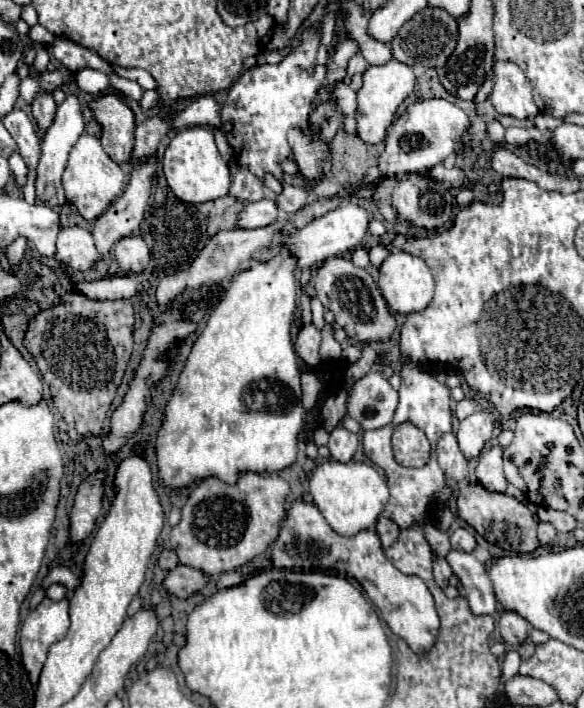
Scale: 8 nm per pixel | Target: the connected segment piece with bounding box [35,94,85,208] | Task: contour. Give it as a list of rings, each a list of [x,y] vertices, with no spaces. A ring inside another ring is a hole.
[[[67,94],[67,98],[57,106],[53,124],[45,132],[45,138],[41,142],[41,158],[37,164],[37,180],[35,180],[35,192],[37,192],[39,202],[45,202],[53,208],[65,204],[67,198],[65,198],[65,190],[61,186],[61,176],[63,176],[63,170],[67,166],[69,152],[75,146],[77,138],[83,134],[83,130],[85,130],[85,124],[83,124],[83,114],[81,114],[81,106],[79,106],[79,96]]]

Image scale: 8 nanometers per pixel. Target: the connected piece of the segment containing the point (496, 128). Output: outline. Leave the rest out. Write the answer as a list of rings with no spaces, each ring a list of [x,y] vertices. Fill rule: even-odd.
[[[491,120],[489,122],[489,126],[487,126],[487,132],[489,132],[489,138],[493,140],[493,142],[497,142],[497,144],[501,144],[503,142],[503,134],[505,134],[505,128],[497,122],[497,120]]]

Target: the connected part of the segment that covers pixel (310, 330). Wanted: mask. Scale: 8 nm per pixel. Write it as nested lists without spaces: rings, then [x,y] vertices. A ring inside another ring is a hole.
[[[303,326],[297,340],[295,340],[295,350],[303,358],[305,364],[309,366],[319,366],[321,356],[319,356],[319,344],[321,344],[321,334],[319,330],[311,326]]]

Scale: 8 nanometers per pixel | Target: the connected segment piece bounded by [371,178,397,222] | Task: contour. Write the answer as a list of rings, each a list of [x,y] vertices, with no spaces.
[[[395,178],[393,180],[385,180],[385,184],[381,184],[381,188],[377,188],[377,192],[373,192],[373,198],[371,198],[373,204],[379,208],[379,212],[383,214],[383,218],[387,218],[389,222],[395,222],[397,220],[397,212],[391,206],[393,184],[395,184]]]

